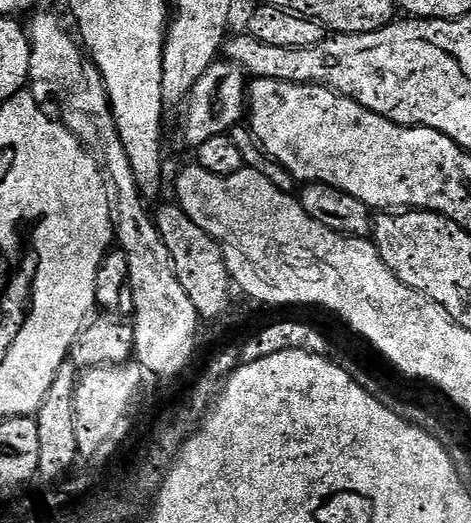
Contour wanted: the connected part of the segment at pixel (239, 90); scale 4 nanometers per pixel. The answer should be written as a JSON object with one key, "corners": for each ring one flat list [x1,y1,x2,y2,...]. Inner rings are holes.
{"corners":[[219,60,200,76,196,88,192,88,184,107,186,119,182,122,182,134,190,148,204,144,204,140,212,140,212,136,229,134,234,126,243,121,248,110,248,75,232,62]]}

